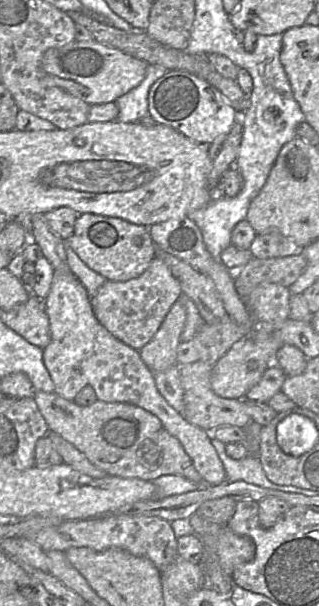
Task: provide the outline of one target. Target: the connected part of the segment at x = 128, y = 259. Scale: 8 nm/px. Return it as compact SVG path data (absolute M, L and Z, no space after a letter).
M81 214L76 220L73 234L64 241L90 269L110 281L124 282L138 277L157 256L149 227L121 218Z

